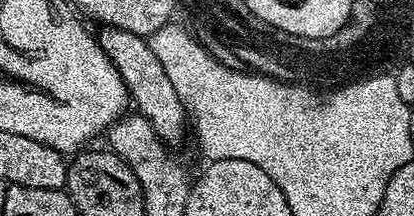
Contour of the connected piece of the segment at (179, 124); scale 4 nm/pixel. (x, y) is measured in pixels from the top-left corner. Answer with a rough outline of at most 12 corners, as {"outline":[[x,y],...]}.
{"outline":[[105,26],[97,44],[165,145],[187,113],[149,42]]}

